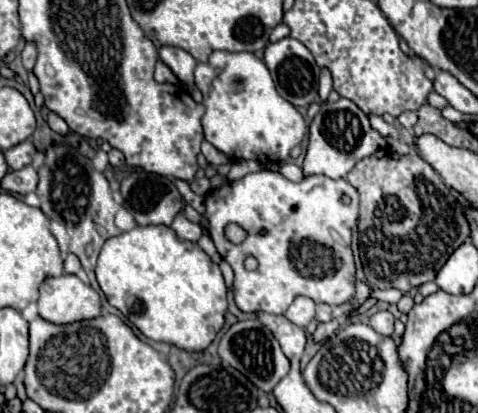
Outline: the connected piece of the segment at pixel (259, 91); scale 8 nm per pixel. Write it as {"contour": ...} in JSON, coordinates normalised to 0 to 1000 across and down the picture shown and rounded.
{"contour":[[[444,126],[444,145],[410,160],[410,213],[427,232],[427,334],[485,387],[540,387],[548,397],[598,392],[607,363],[632,344],[640,295],[632,276],[594,242],[552,145],[527,126]]]}

